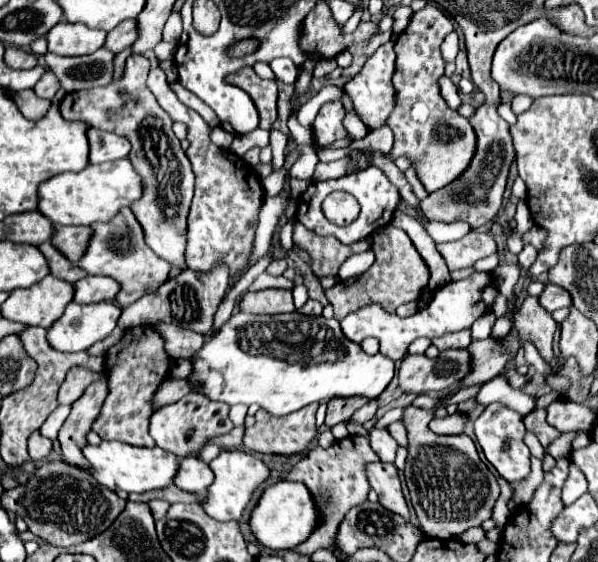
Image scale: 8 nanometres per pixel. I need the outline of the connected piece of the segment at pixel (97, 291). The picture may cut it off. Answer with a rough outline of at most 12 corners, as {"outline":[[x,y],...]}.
{"outline":[[108,276],[76,282],[78,304],[114,300],[120,284]]}

